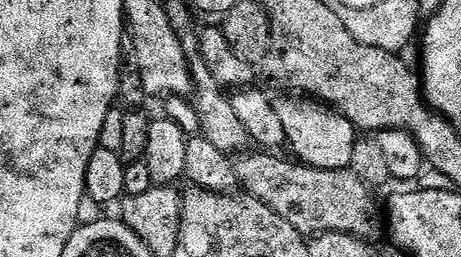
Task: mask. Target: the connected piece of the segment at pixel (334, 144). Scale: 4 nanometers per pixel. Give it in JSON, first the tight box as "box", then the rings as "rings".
{"box":[274,96,358,170],"rings":[[[284,96],[279,103],[275,103],[274,111],[276,116],[276,123],[280,126],[280,132],[283,141],[288,142],[288,146],[293,150],[295,157],[299,159],[303,165],[313,166],[319,170],[347,170],[353,164],[352,149],[356,146],[356,137],[358,131],[352,122],[346,120],[342,115],[336,113],[335,110],[315,101],[305,100],[300,96]]]}

